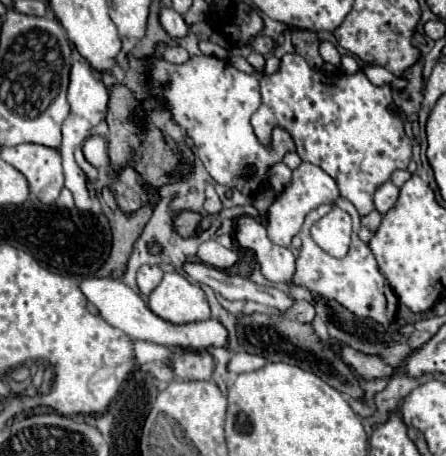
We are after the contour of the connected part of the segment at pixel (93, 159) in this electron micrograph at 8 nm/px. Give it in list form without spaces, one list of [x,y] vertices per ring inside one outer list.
[[[91,136],[91,138],[87,138],[87,140],[85,140],[85,146],[83,146],[83,154],[85,154],[85,158],[87,158],[93,166],[97,166],[97,168],[109,166],[107,146],[105,146],[105,142],[103,142],[101,136]]]

